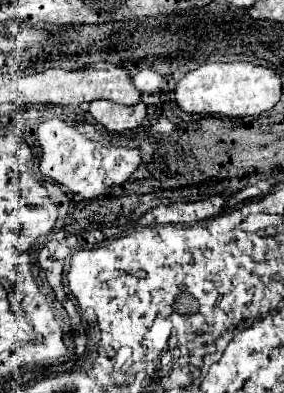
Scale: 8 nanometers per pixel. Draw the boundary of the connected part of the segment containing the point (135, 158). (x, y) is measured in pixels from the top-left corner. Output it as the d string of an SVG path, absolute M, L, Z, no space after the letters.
M57 117L47 119L39 125L37 139L43 151L39 163L41 173L59 185L65 185L69 191L81 195L83 199L107 195L113 185L123 185L141 163L139 149L99 145L95 141L89 141L75 127L69 127L63 119Z

